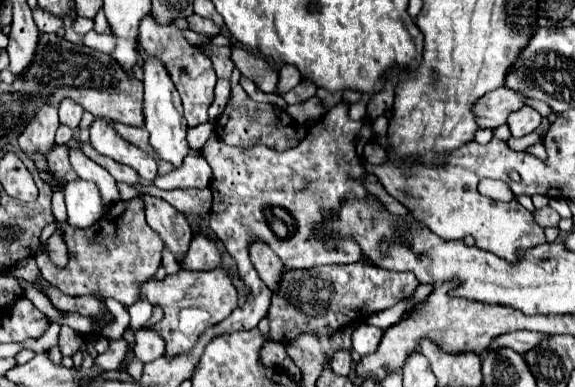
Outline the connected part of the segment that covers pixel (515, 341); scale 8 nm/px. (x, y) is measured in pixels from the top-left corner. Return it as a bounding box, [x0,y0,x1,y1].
[490,331,546,353]

